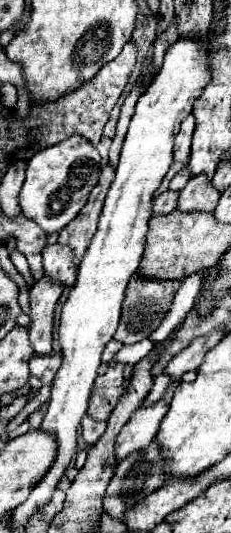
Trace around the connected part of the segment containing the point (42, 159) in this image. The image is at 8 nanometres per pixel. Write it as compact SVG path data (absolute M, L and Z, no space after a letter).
M79 134L35 152L27 164L27 178L19 192L19 206L23 216L37 222L49 234L59 232L85 206L89 192L99 180L99 172L101 156L97 148Z

